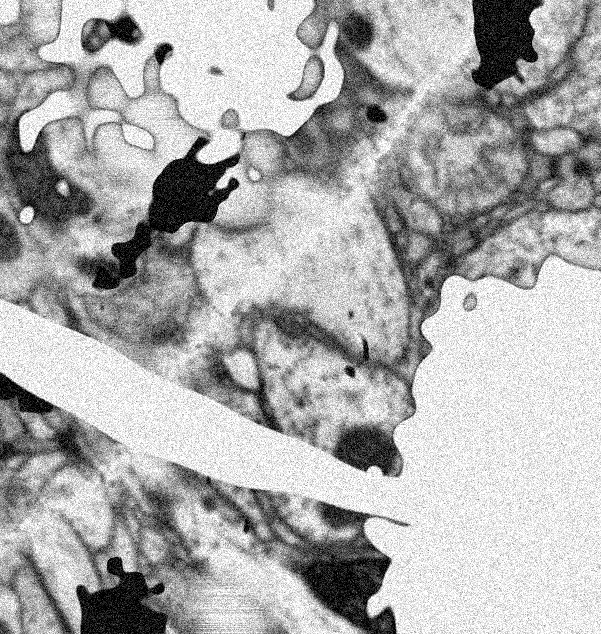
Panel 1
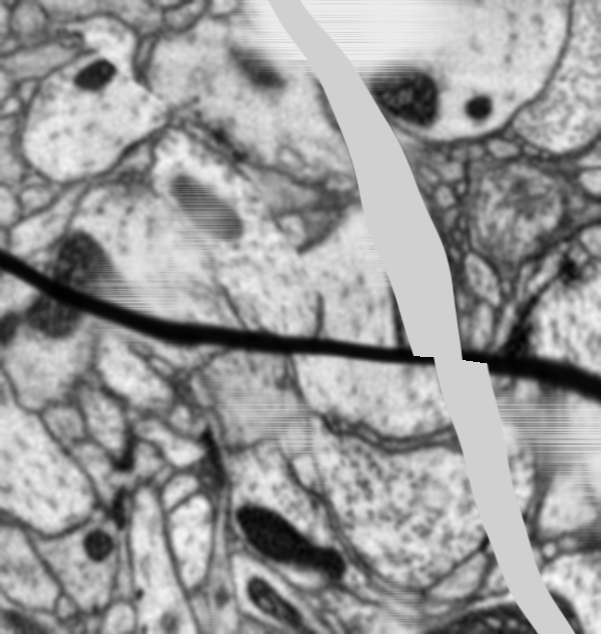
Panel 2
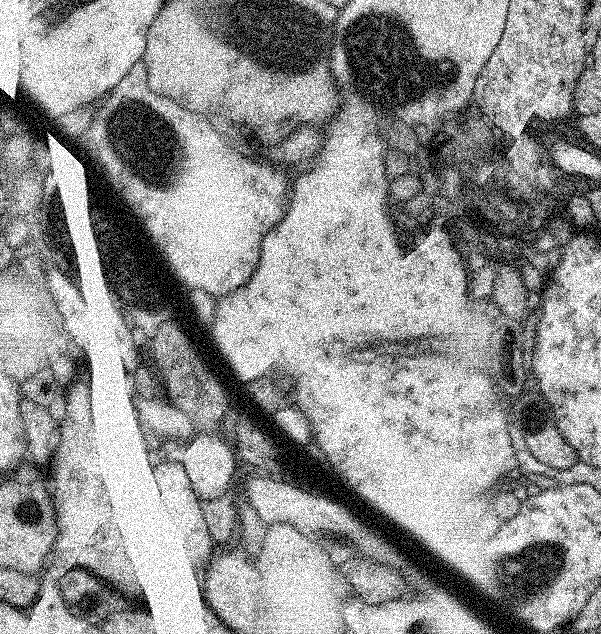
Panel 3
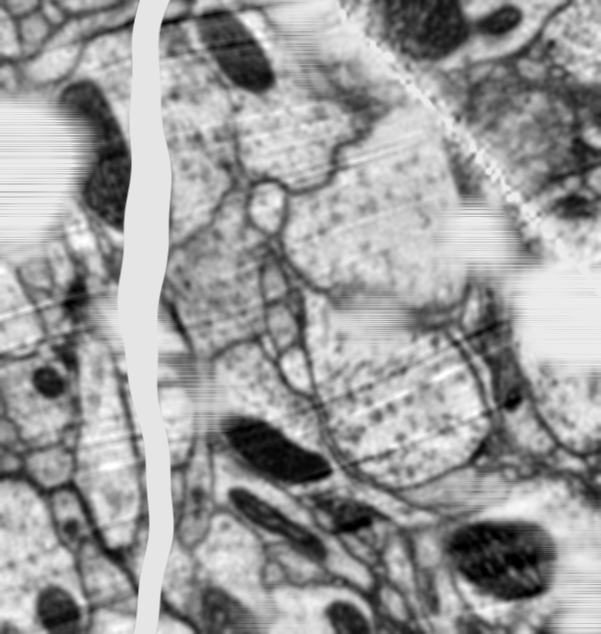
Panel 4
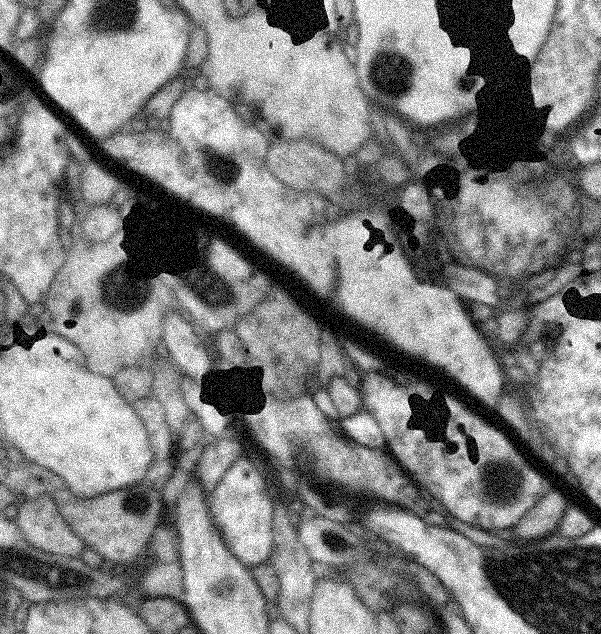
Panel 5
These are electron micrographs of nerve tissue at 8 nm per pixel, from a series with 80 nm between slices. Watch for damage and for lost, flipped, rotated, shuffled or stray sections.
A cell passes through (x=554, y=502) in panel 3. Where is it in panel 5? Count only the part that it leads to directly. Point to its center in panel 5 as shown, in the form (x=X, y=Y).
(x=588, y=607)

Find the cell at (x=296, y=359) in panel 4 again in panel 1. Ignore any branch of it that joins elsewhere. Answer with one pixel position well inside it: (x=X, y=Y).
(x=244, y=370)

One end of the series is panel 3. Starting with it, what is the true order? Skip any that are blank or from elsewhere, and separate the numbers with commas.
3, 4, 2, 5, 1

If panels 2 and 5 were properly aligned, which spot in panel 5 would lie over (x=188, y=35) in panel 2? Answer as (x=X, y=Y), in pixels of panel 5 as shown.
(x=242, y=25)

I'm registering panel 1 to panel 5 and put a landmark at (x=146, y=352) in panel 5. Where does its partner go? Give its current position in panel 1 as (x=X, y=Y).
(x=8, y=295)

